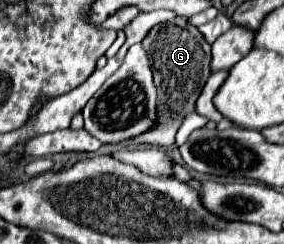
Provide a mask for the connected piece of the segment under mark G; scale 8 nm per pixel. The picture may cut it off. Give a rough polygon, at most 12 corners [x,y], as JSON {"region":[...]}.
{"region":[[186,18],[142,46],[158,120],[116,146],[174,146],[210,76],[210,44]]}

